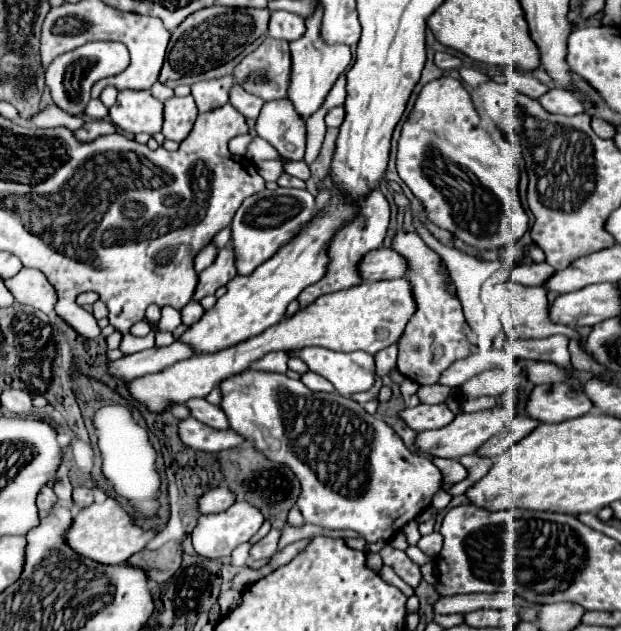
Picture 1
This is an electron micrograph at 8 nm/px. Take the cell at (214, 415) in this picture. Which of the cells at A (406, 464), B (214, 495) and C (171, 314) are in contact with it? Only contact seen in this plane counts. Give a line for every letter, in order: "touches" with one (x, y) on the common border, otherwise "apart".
A: touches (225, 416)
B: apart
C: apart

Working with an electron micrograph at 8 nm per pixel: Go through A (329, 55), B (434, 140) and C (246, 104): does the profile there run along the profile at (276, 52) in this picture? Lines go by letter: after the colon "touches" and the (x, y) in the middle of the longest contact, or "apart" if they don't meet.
A: touches (289, 79)
B: apart
C: touches (251, 92)

